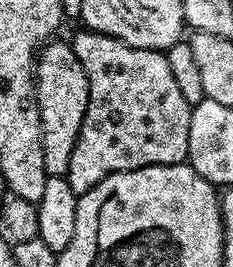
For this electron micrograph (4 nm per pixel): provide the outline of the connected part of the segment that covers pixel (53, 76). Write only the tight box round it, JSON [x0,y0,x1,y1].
[35,41,89,176]

